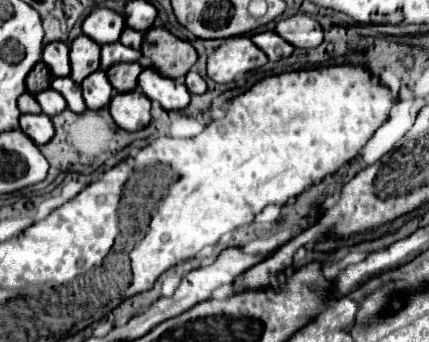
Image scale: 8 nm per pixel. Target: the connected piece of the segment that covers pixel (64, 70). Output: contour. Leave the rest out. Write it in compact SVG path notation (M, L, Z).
M50 42L44 48L44 62L50 68L54 78L70 76L70 60L68 60L68 44L64 42Z

